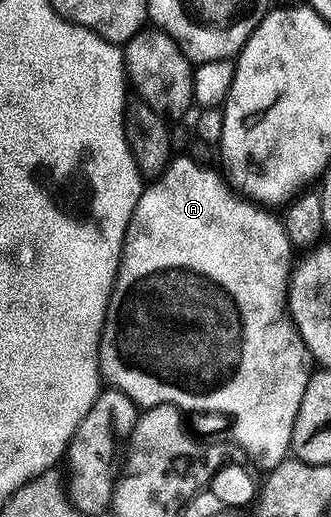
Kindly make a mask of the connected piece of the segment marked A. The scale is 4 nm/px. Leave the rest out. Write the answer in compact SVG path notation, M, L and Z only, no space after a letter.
M187 154L176 155L166 170L144 187L141 198L137 198L137 206L125 234L119 273L111 291L99 343L99 374L110 387L124 392L136 406L144 409L158 404L172 404L187 414L200 412L203 416L224 416L231 423L234 447L244 448L263 470L275 468L281 461L288 459L293 422L297 422L297 410L301 410L301 398L305 398L305 386L313 371L309 350L287 310L287 283L291 280L293 245L287 237L284 221L271 212L274 211L270 207L236 192L211 166L192 160Z

